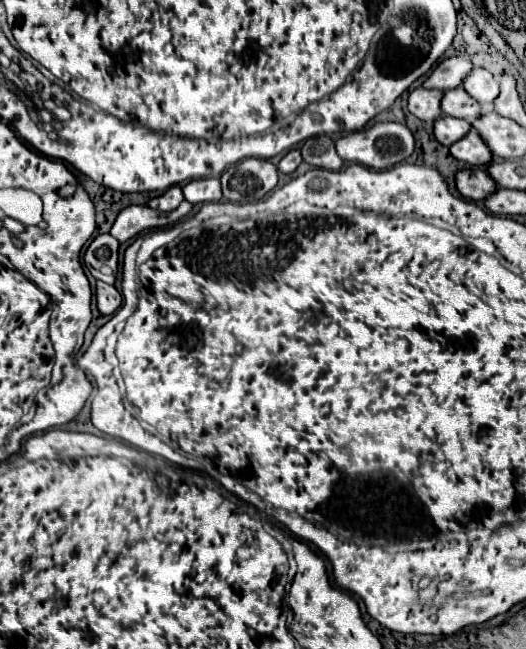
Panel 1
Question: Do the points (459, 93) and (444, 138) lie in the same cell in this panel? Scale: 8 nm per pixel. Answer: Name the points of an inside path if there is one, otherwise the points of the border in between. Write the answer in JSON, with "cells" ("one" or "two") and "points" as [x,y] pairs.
{"cells":"two","points":[[443,115],[458,117],[459,119],[465,119],[465,121],[468,121],[472,124]]}

